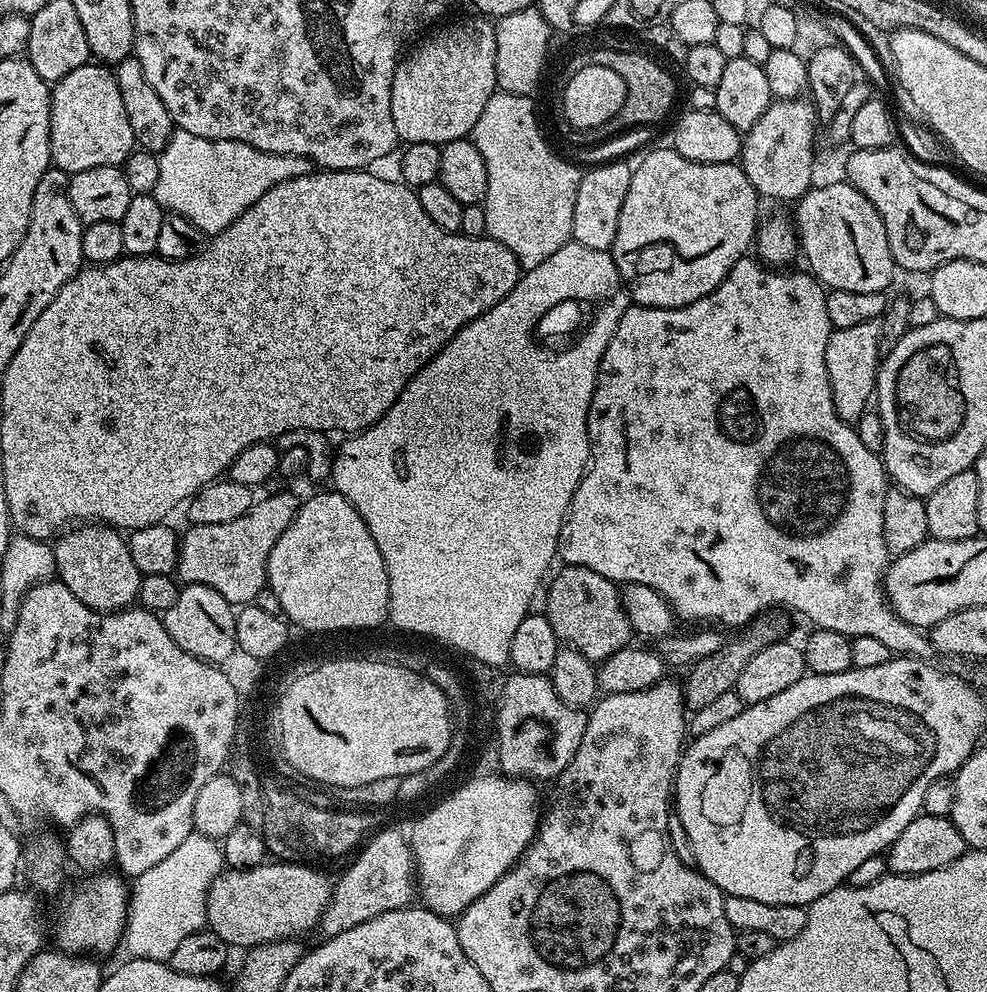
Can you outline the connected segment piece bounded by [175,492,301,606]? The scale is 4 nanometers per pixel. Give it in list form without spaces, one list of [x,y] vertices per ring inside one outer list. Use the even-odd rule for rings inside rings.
[[[276,492],[265,500],[257,499],[234,522],[217,524],[192,524],[179,537],[180,557],[176,563],[175,575],[184,584],[210,586],[234,606],[253,603],[255,595],[268,582],[268,559],[274,542],[282,538],[286,526],[296,516],[301,501],[292,492]]]

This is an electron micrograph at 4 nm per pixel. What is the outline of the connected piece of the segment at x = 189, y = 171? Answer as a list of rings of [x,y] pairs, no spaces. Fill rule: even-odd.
[[[179,130],[173,131],[168,145],[159,153],[159,157],[158,186],[154,186],[151,195],[155,196],[159,204],[168,212],[176,212],[179,216],[194,222],[194,226],[201,234],[221,232],[250,206],[254,206],[254,202],[258,202],[258,198],[262,198],[266,190],[278,186],[278,182],[283,180],[304,176],[314,168],[312,161],[306,157],[262,152],[254,146],[237,140],[207,140],[198,138],[198,134]]]

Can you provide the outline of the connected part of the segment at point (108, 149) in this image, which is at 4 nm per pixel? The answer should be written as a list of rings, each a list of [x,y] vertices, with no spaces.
[[[89,62],[70,70],[66,78],[55,81],[51,89],[50,114],[51,163],[69,174],[90,170],[94,166],[123,165],[137,147],[115,71],[99,62]]]

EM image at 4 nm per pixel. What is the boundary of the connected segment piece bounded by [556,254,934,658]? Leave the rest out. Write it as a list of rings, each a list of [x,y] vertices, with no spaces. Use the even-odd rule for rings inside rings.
[[[745,254],[737,264],[726,274],[726,278],[710,294],[698,298],[698,302],[690,302],[681,308],[641,308],[630,306],[622,314],[618,322],[616,332],[610,338],[606,350],[600,359],[598,374],[596,375],[596,389],[590,402],[588,411],[588,442],[590,445],[590,463],[588,471],[580,479],[578,490],[568,507],[568,515],[564,518],[564,525],[560,531],[560,541],[556,547],[559,559],[565,565],[581,564],[584,568],[589,568],[604,577],[605,580],[613,582],[627,582],[629,584],[641,584],[642,586],[652,587],[658,591],[672,605],[672,610],[677,617],[685,616],[688,620],[721,620],[724,624],[742,624],[757,619],[761,614],[769,610],[776,610],[779,604],[785,604],[788,608],[793,608],[796,612],[801,612],[806,619],[816,628],[826,630],[838,630],[838,634],[846,637],[861,636],[862,638],[875,638],[878,642],[883,642],[894,654],[899,654],[904,658],[928,658],[934,651],[934,645],[921,629],[915,628],[910,622],[898,618],[888,602],[888,597],[884,591],[884,573],[888,570],[890,563],[890,553],[884,541],[884,531],[882,530],[882,510],[884,509],[884,495],[888,493],[889,485],[886,483],[886,473],[884,461],[877,453],[868,450],[861,439],[858,438],[855,427],[849,421],[844,420],[838,414],[834,406],[834,398],[830,390],[828,381],[828,371],[826,370],[826,342],[832,337],[833,327],[830,318],[826,314],[826,302],[824,297],[826,289],[815,276],[807,271],[788,272],[792,270],[773,270],[763,263],[757,262],[751,255]]]

